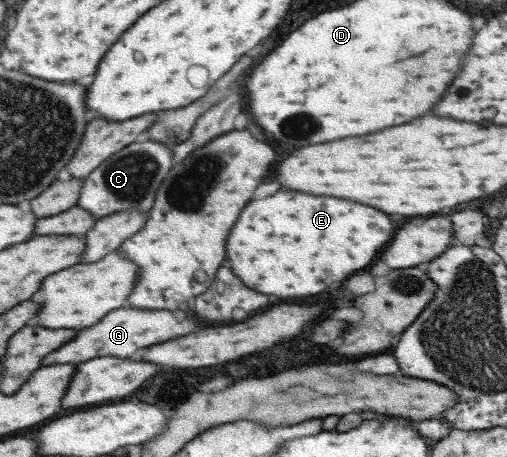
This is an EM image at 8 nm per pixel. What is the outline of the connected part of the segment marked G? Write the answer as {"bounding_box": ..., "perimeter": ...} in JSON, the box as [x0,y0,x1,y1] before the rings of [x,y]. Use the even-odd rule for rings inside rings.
{"bounding_box":[40,308,198,366],"perimeter":[[[118,308],[114,312],[108,312],[98,324],[84,328],[78,332],[76,338],[72,338],[66,346],[58,348],[56,352],[50,352],[44,357],[44,364],[40,366],[52,366],[52,364],[78,364],[96,356],[118,356],[118,358],[128,358],[140,348],[166,342],[176,336],[190,334],[198,328],[198,320],[194,318],[184,318],[184,320],[172,320],[172,312],[162,312],[162,310],[136,310],[136,308]]]}

